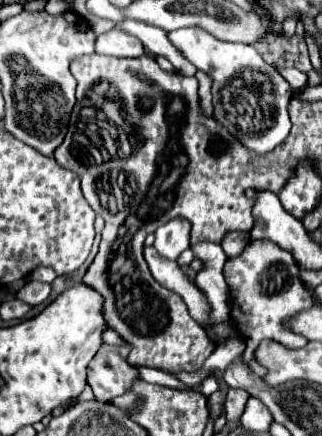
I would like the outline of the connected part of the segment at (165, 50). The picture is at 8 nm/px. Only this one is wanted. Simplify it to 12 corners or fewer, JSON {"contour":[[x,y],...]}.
{"contour":[[123,21],[149,53],[169,59],[177,73],[197,69],[169,43],[163,29]]}

